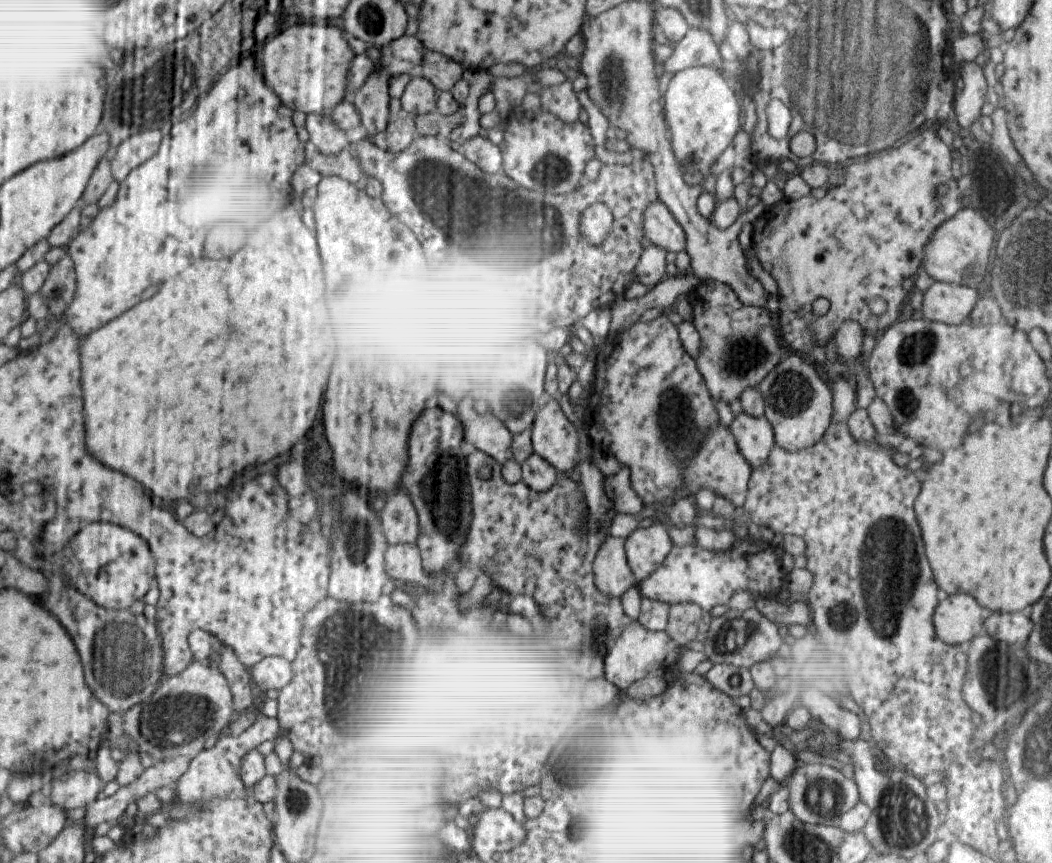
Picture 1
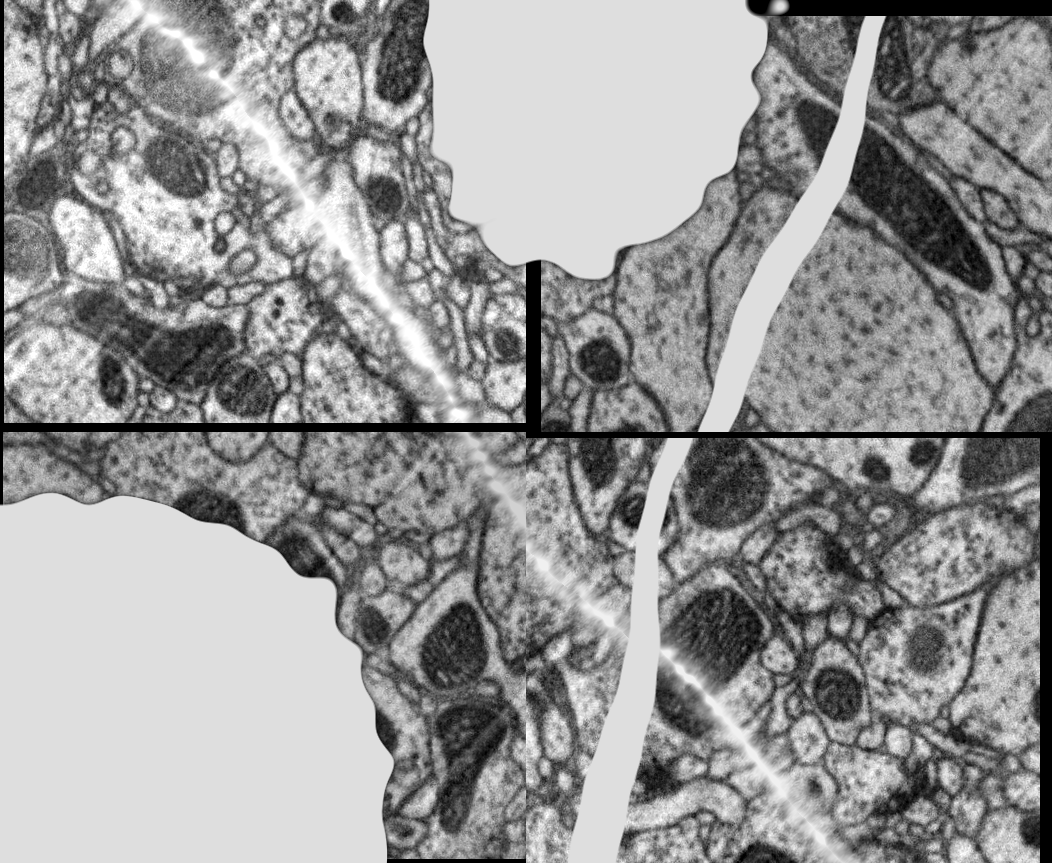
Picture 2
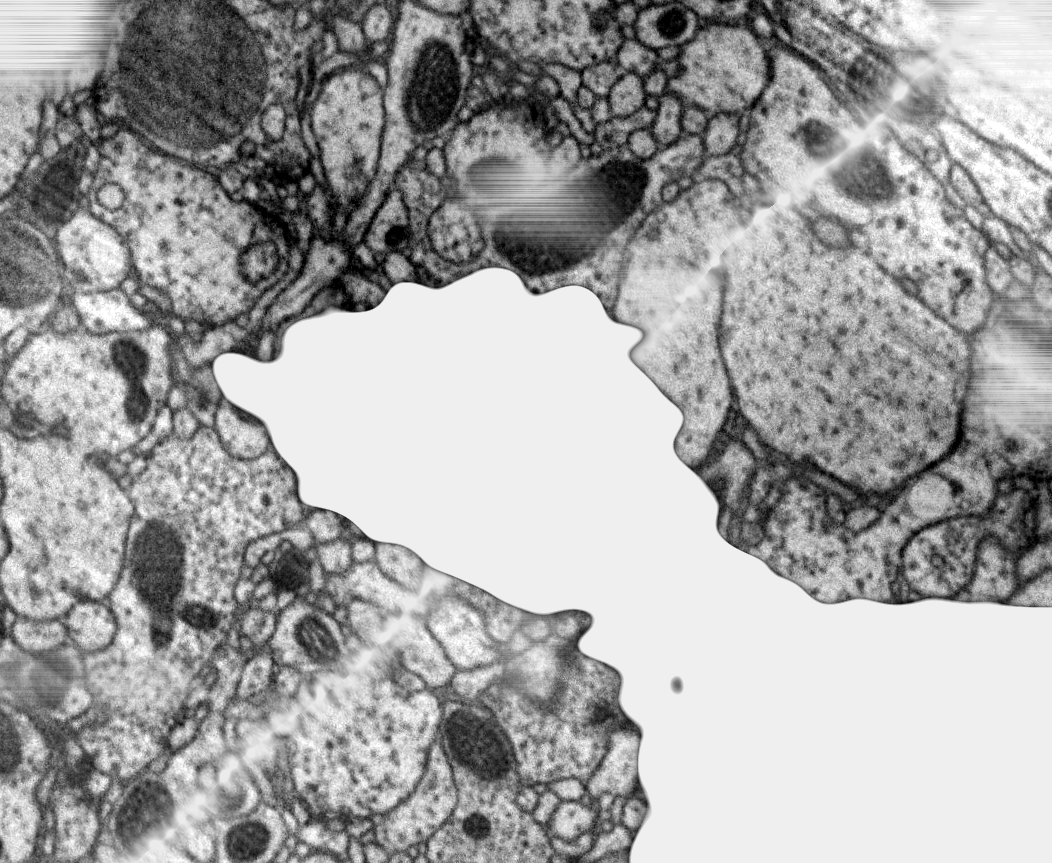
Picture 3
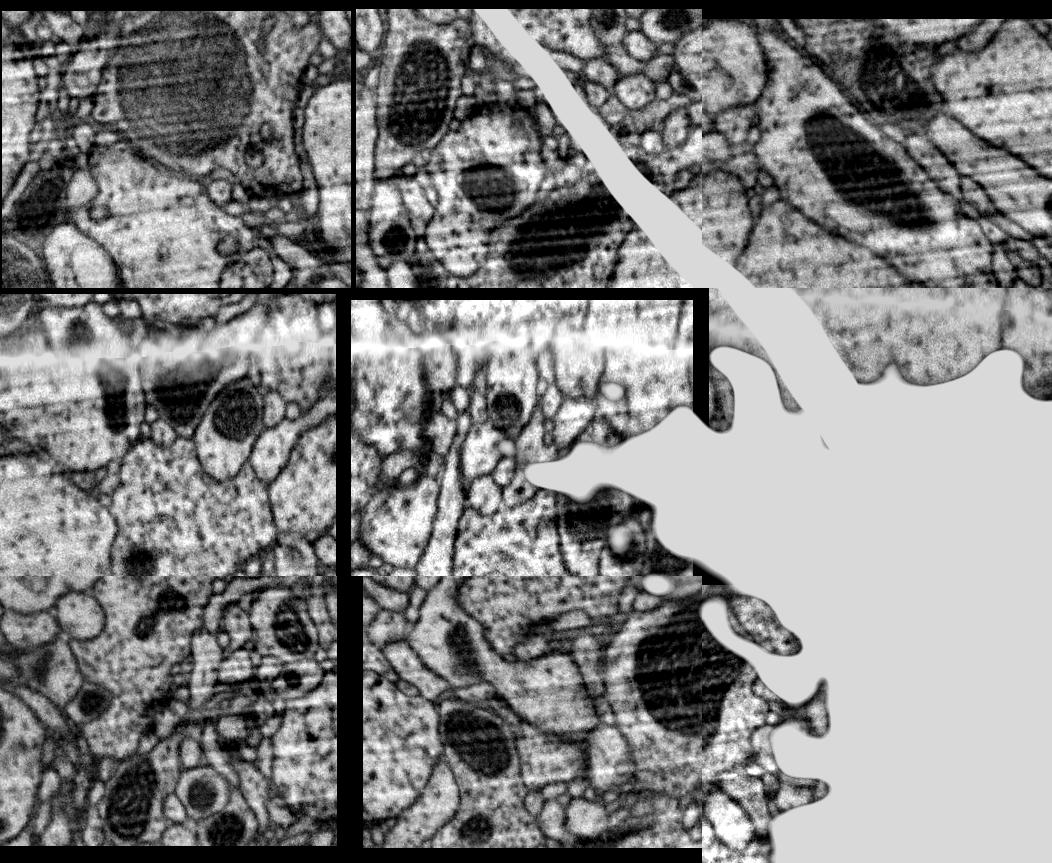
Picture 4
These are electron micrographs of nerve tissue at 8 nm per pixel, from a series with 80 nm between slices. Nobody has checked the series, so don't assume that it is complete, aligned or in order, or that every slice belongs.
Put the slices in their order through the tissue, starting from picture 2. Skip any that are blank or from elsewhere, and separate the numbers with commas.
2, 4, 3, 1

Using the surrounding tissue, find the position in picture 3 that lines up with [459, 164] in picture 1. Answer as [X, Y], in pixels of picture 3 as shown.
[587, 169]

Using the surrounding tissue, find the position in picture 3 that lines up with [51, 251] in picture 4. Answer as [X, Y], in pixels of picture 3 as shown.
[65, 236]

